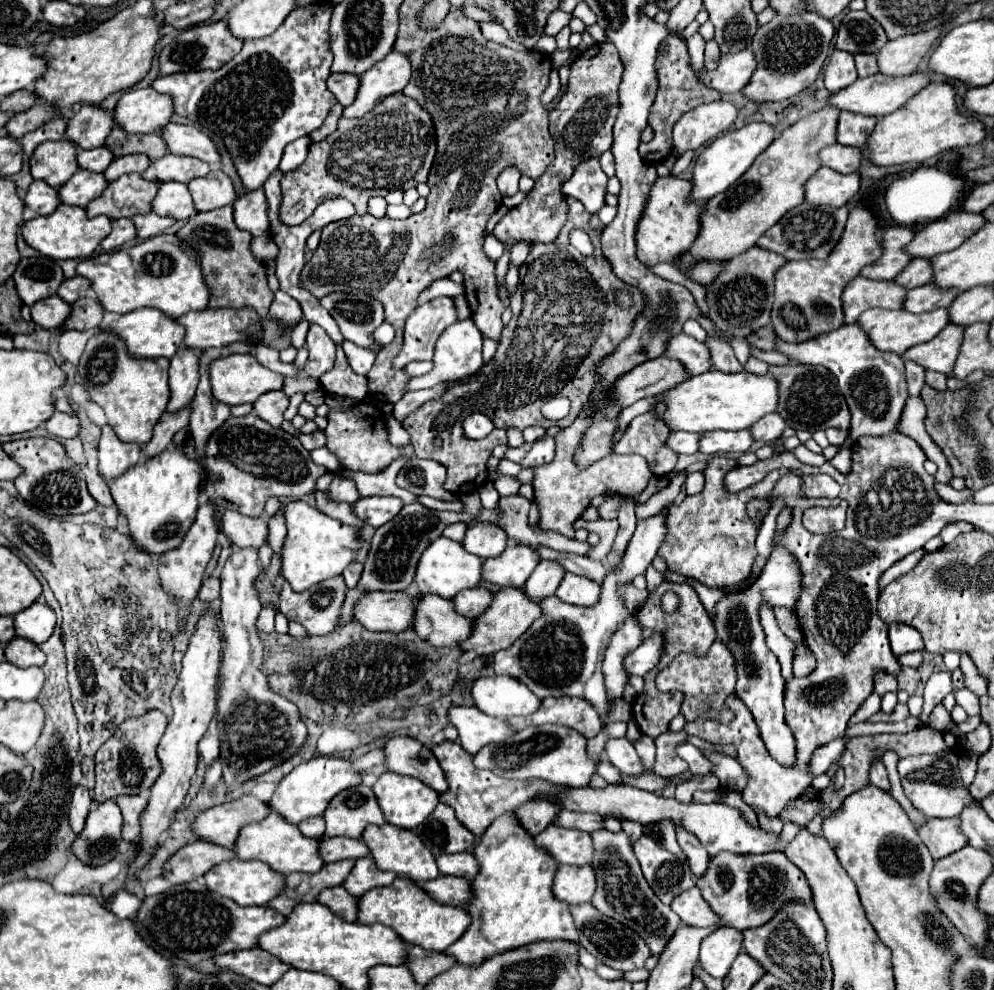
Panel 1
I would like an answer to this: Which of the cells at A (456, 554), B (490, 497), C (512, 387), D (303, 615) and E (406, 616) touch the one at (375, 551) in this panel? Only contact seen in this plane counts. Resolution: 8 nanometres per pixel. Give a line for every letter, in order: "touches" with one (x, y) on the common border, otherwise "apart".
A: touches (420, 556)
B: touches (480, 499)
C: touches (468, 492)
D: touches (341, 606)
E: touches (375, 590)

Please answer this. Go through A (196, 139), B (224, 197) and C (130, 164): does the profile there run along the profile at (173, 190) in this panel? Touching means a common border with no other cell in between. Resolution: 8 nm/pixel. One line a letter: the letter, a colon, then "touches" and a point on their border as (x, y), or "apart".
A: apart
B: touches (191, 198)
C: apart

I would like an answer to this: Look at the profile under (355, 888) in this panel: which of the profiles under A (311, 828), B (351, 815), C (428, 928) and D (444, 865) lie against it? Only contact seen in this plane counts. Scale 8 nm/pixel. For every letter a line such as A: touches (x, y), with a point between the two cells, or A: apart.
A: apart
B: apart
C: touches (378, 886)
D: apart

